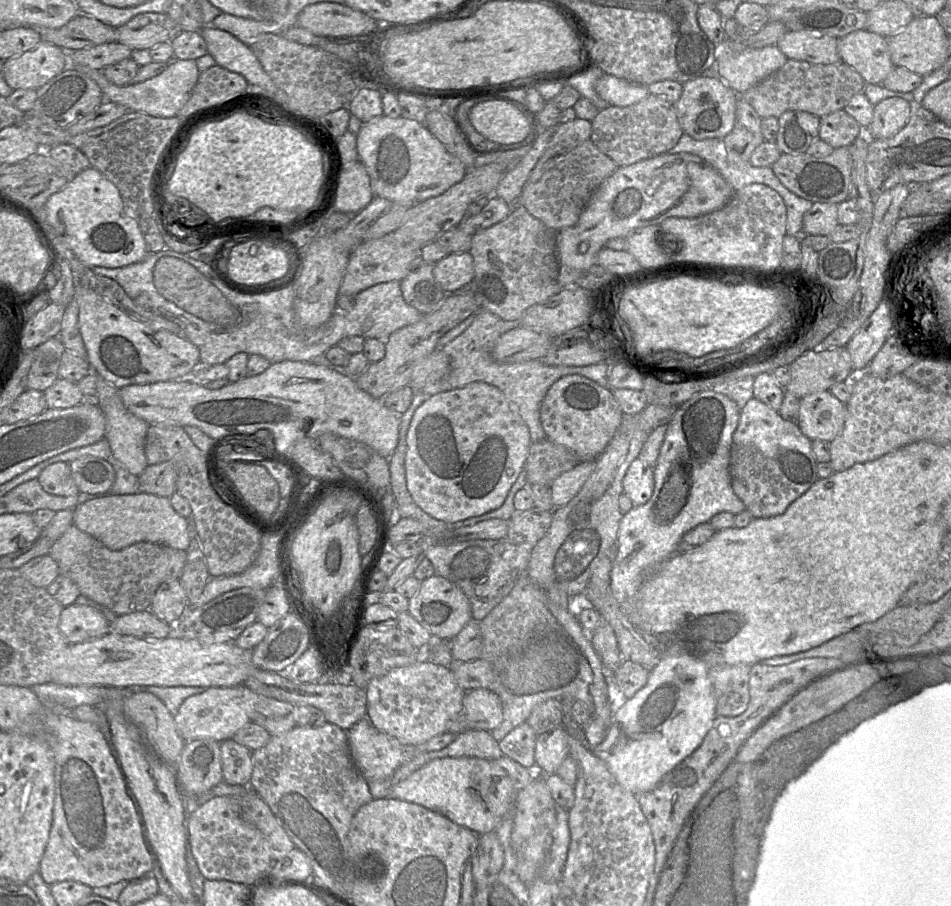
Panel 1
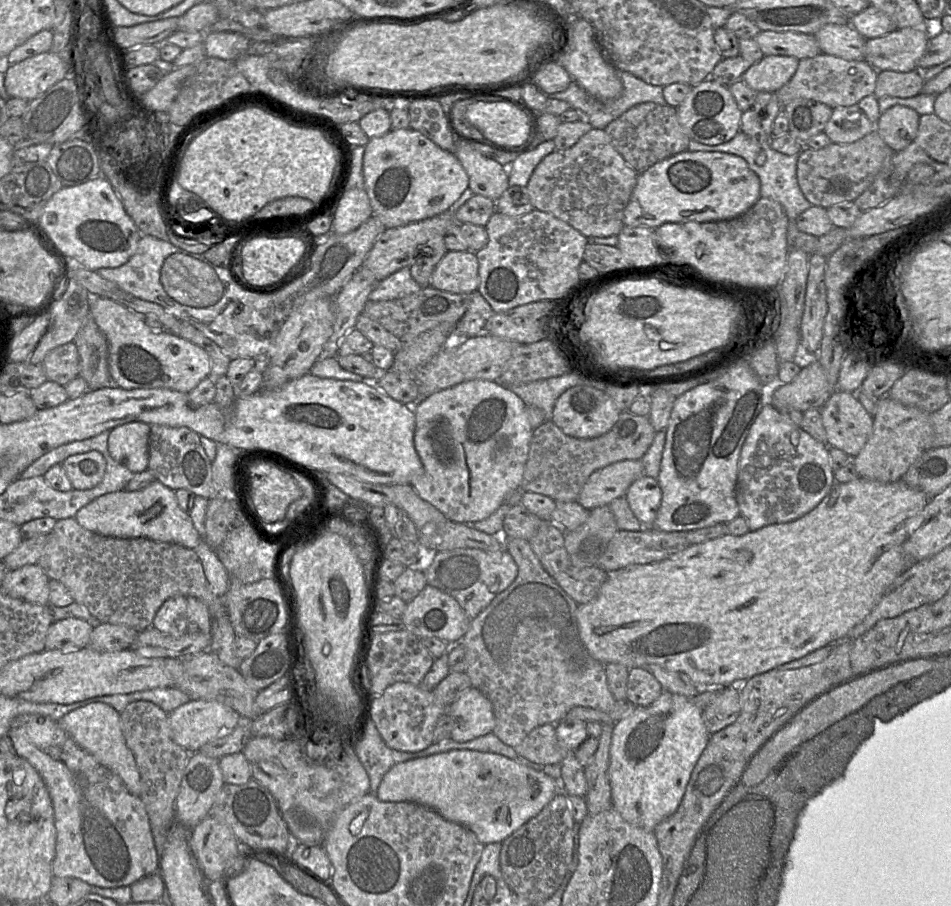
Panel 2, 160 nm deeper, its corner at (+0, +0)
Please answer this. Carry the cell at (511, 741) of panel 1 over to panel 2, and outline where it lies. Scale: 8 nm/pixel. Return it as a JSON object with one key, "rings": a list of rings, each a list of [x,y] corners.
{"rings":[[[555,724],[539,726],[513,749],[518,755],[537,764],[560,764],[572,754],[558,744],[555,728]]]}

